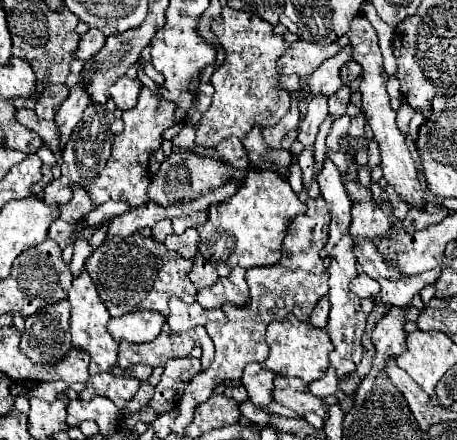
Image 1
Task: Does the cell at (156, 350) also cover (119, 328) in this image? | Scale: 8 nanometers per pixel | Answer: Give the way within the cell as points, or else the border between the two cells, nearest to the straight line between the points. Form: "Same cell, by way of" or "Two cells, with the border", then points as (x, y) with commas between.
Two cells, with the border (119, 344), (121, 344), (122, 342), (136, 344), (151, 342), (154, 341), (162, 332)

